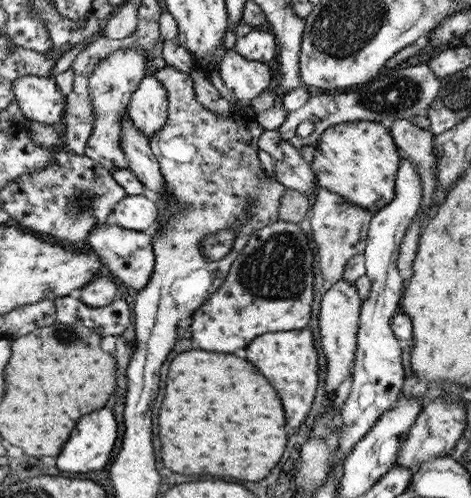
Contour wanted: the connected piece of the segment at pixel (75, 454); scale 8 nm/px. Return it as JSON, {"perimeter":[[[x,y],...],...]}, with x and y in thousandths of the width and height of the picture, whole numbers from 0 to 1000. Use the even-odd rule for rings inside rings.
{"perimeter":[[[221,815],[170,843],[170,859],[153,867],[153,884],[144,884],[144,900],[119,916],[119,936],[136,948],[191,948],[191,944],[212,944],[221,940],[242,908],[246,884],[251,884],[251,847],[246,847],[242,823]]]}

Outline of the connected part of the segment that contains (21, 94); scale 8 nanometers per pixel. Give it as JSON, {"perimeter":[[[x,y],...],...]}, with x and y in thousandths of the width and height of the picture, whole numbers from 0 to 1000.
{"perimeter":[[[42,153],[25,163],[25,185],[59,241],[125,259],[134,253],[142,233],[142,193],[132,189],[110,153]]]}

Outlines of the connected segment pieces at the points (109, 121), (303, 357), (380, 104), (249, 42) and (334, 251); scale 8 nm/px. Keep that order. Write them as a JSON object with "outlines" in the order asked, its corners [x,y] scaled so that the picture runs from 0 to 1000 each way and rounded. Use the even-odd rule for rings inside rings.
{"outlines":[[[[310,98],[242,100],[204,133],[202,149],[191,157],[191,189],[202,209],[206,237],[197,271],[187,281],[178,309],[234,343],[272,337],[272,319],[259,301],[255,235],[263,231],[263,221],[270,221],[276,195],[293,177],[293,167],[310,155],[314,124],[318,110]]],[[[641,659],[622,667],[569,667],[569,675],[552,675],[522,699],[522,723],[535,723],[586,779],[594,779],[594,795],[603,795],[603,819],[611,819],[611,855],[633,859],[662,815],[671,779],[675,779],[675,715],[671,695],[662,687],[658,663]]],[[[904,127],[813,143],[798,157],[760,177],[730,185],[688,185],[677,193],[660,193],[645,213],[633,221],[614,223],[603,249],[590,257],[594,279],[616,283],[624,295],[633,295],[637,301],[637,295],[645,291],[673,287],[684,267],[701,253],[724,249],[722,245],[764,241],[815,245],[815,241],[875,239],[883,231],[904,231],[932,185],[934,157],[913,141]],[[641,245],[667,249],[667,265],[645,277],[628,267]]],[[[571,56],[537,60],[520,72],[510,74],[495,100],[527,120],[569,127],[586,110],[584,66]]],[[[675,373],[669,394],[650,454],[662,472],[662,482],[671,486],[675,514],[679,514],[679,546],[696,578],[728,558],[730,538],[747,514],[775,510],[779,466],[794,430],[769,414],[745,414],[722,392],[684,373]]]]}

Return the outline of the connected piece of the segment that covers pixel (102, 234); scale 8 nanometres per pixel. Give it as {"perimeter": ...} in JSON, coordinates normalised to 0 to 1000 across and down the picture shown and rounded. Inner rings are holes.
{"perimeter":[[[208,448],[187,472],[185,488],[197,506],[219,518],[219,532],[231,538],[238,556],[257,562],[278,584],[297,584],[321,562],[329,534],[327,474],[318,464],[255,458],[238,448]]]}

